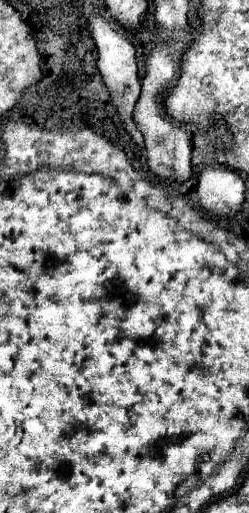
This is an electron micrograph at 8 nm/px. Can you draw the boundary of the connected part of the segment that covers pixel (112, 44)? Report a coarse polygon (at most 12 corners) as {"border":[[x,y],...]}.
{"border":[[100,16],[90,18],[98,70],[132,140],[140,98],[136,50]]}

